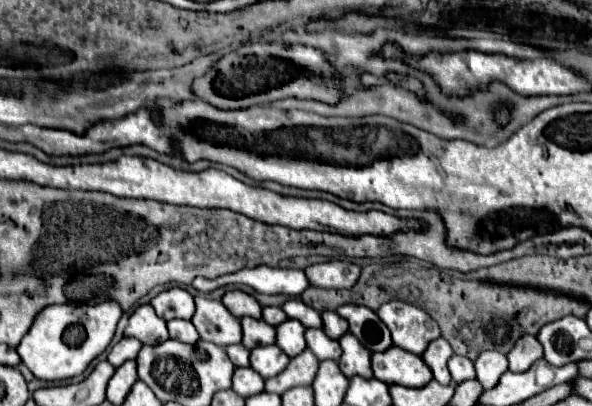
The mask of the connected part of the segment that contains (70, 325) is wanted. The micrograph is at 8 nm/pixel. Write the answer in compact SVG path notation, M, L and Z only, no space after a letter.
M114 301L98 305L50 305L32 323L32 329L24 335L16 347L22 363L32 371L36 379L62 381L82 375L92 359L96 359L112 341L116 323L122 317L122 309Z

